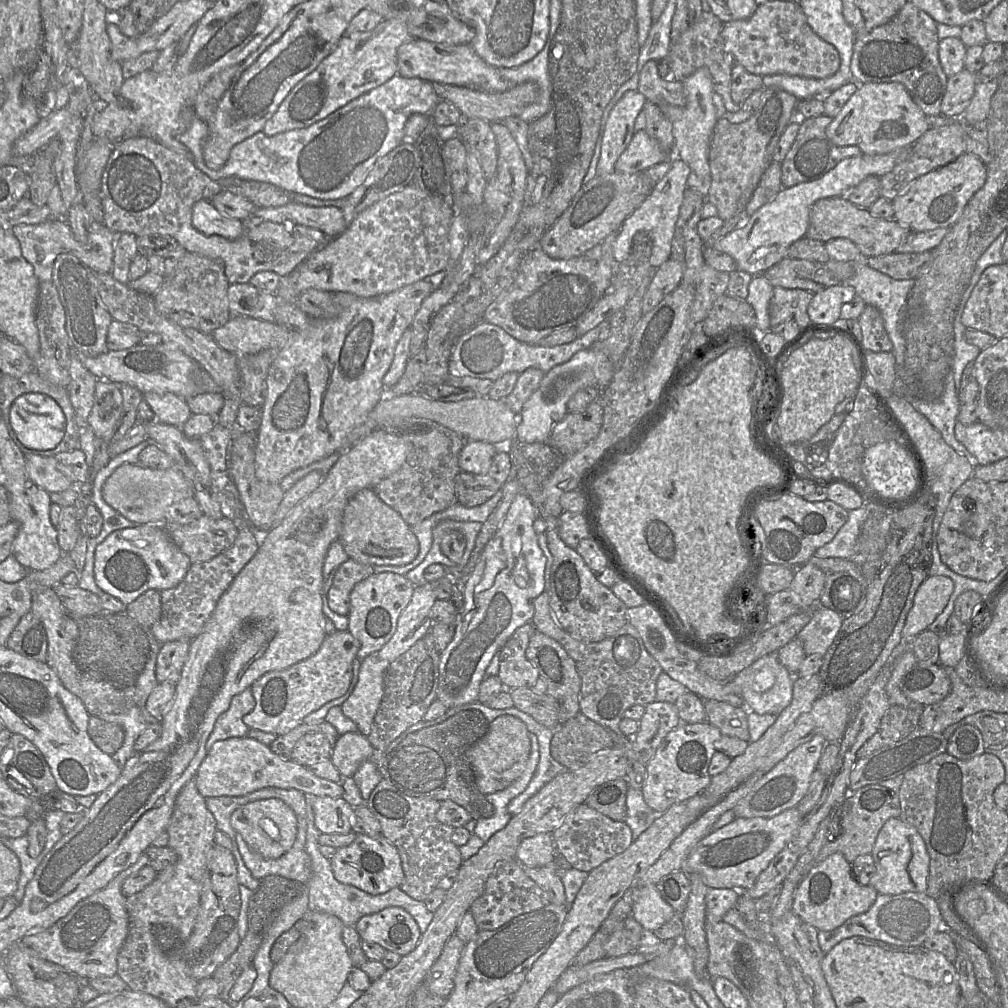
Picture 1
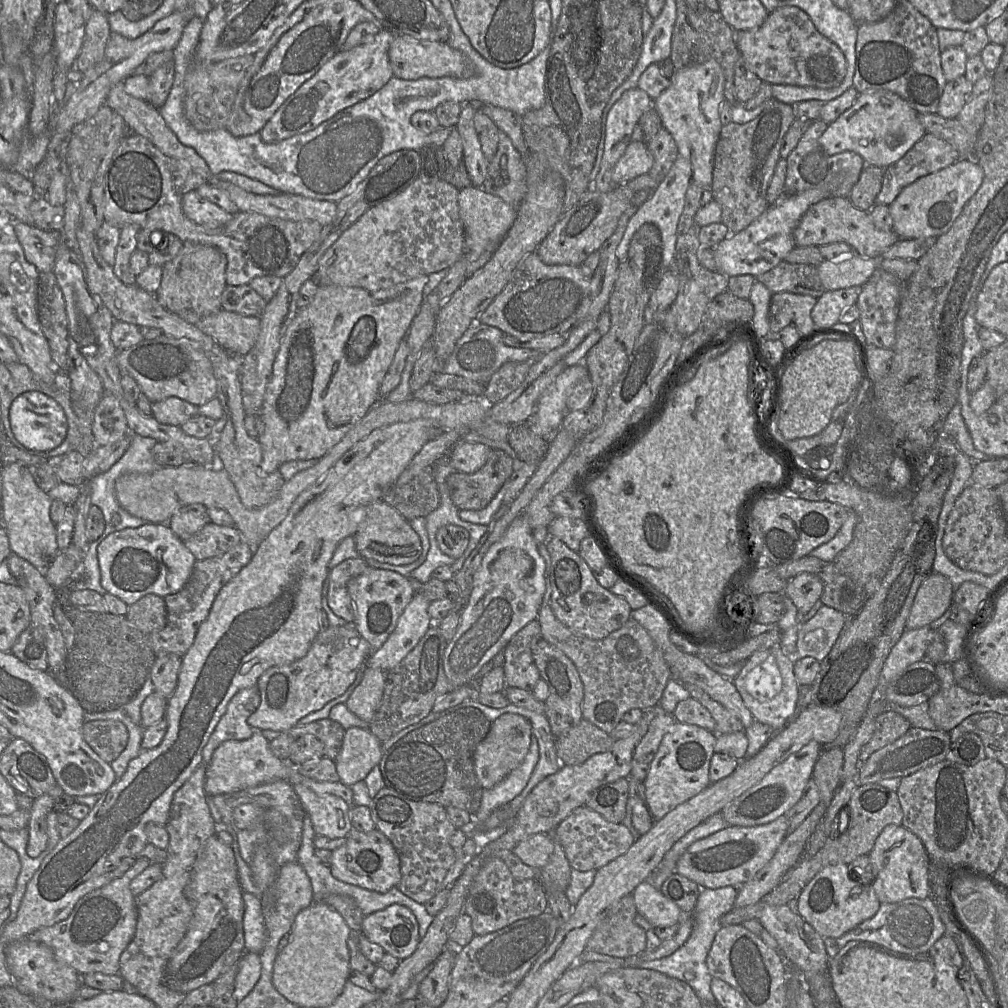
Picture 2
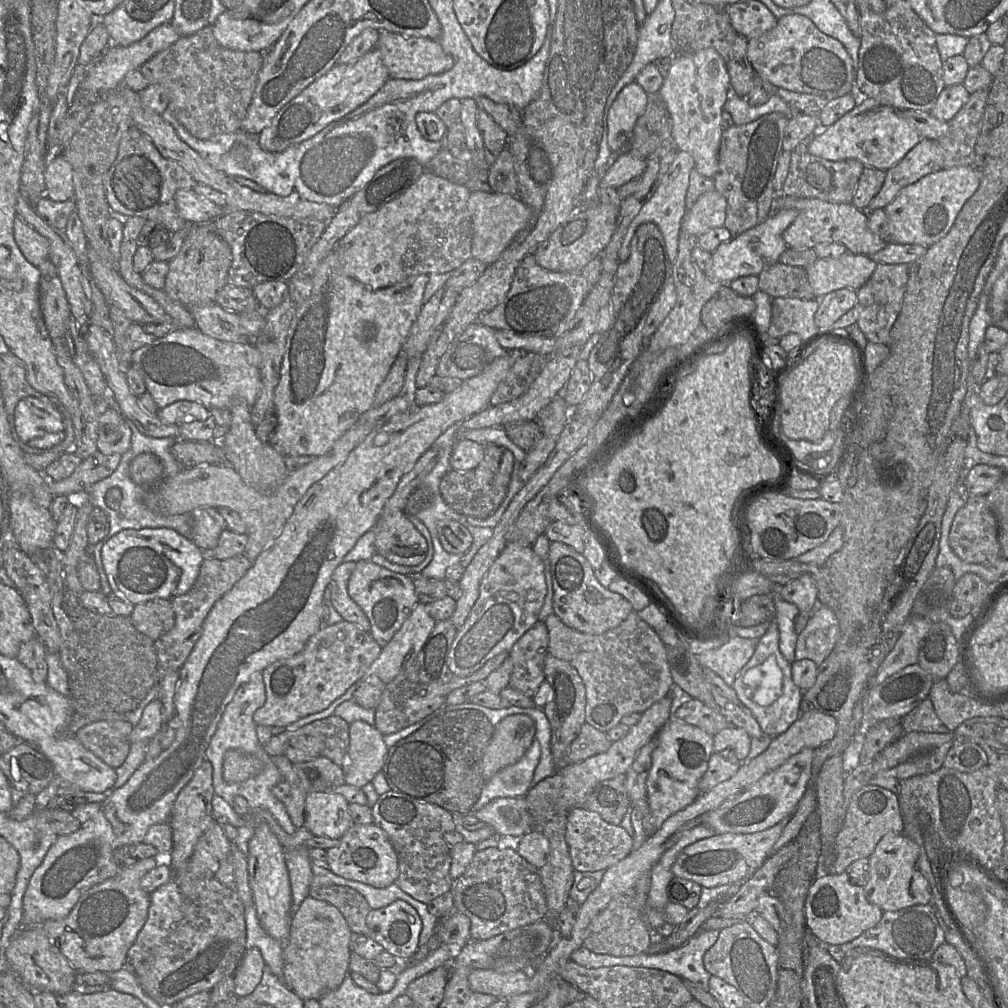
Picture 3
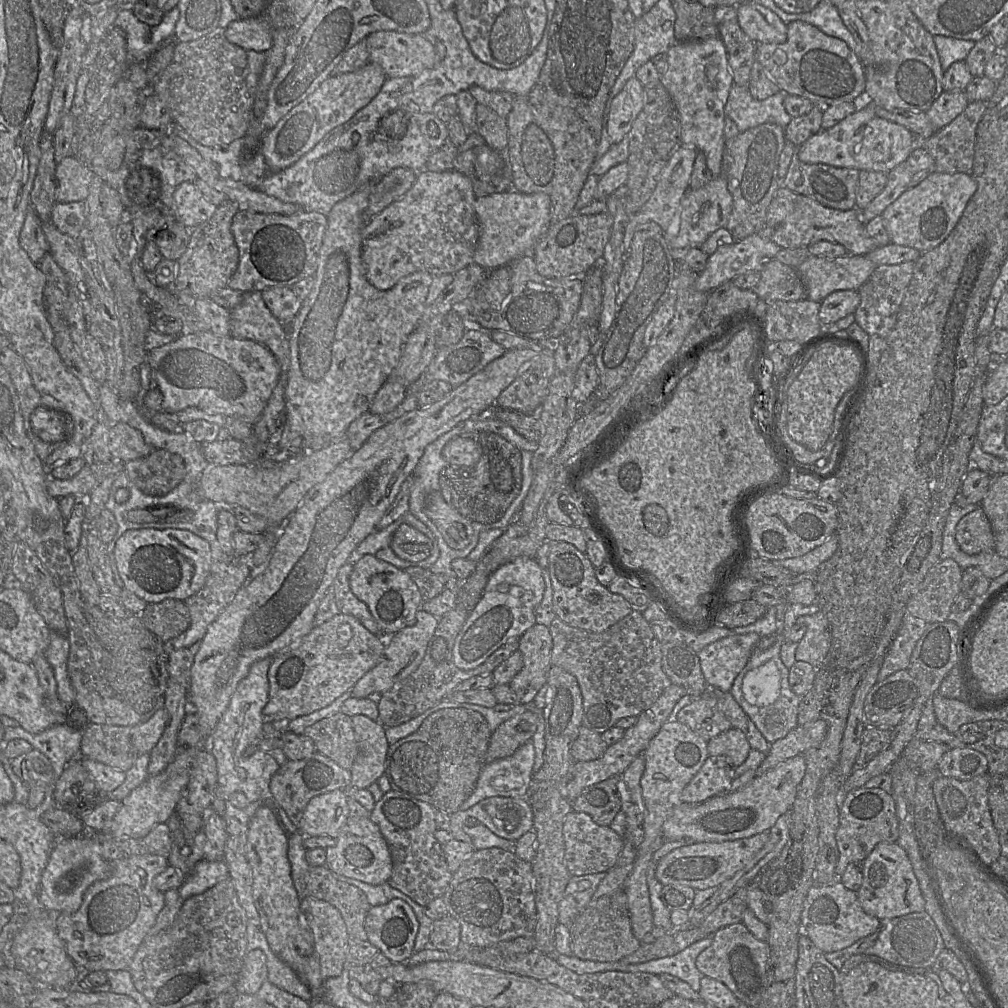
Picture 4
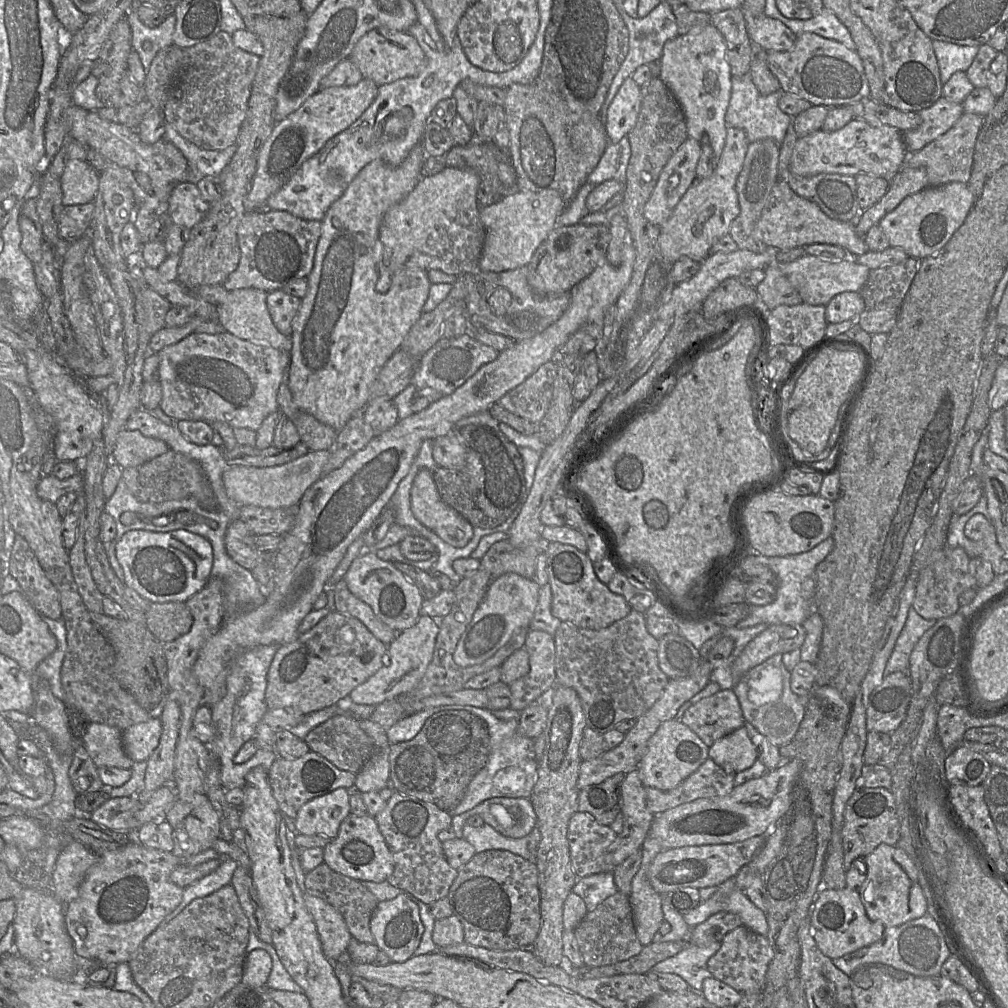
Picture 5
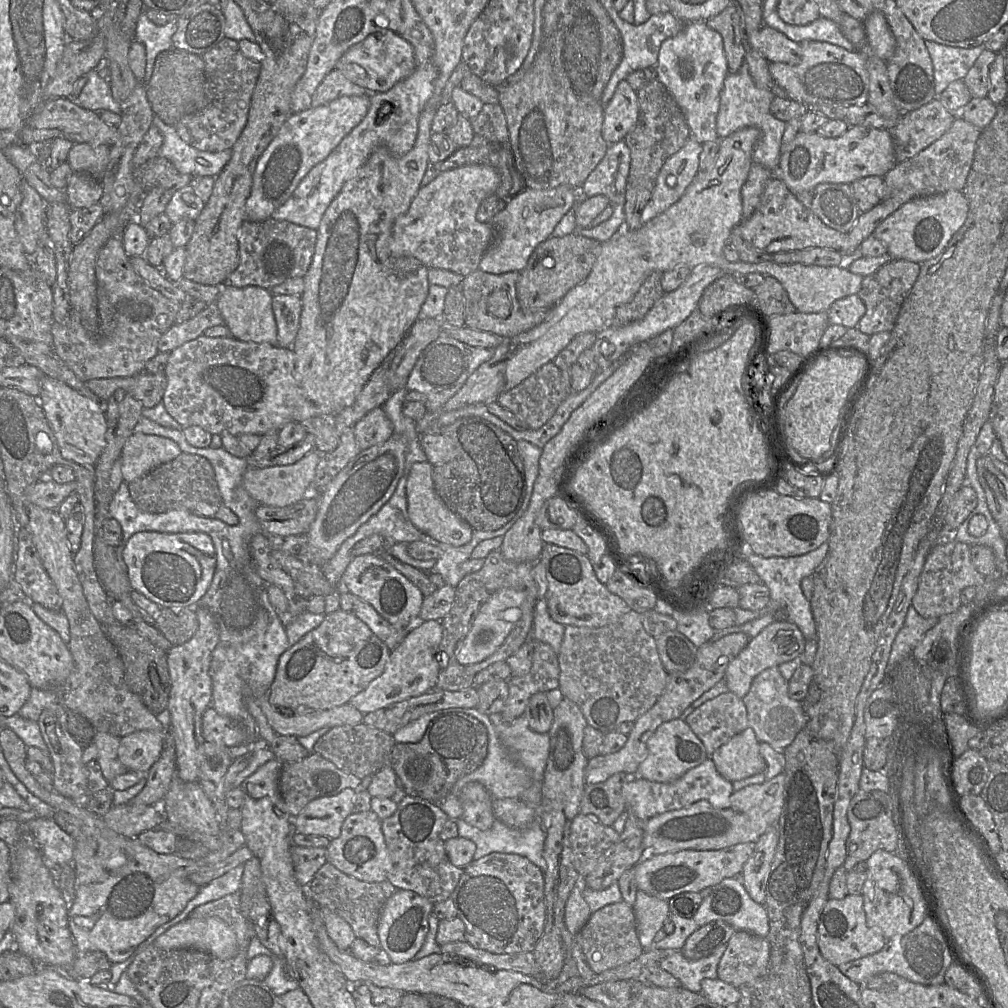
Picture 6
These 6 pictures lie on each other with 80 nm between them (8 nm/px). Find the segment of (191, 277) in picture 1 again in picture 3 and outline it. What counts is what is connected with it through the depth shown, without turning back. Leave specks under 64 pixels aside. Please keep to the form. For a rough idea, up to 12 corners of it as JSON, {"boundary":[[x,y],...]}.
{"boundary":[[213,222],[185,232],[163,290],[191,308],[215,302],[232,252]]}

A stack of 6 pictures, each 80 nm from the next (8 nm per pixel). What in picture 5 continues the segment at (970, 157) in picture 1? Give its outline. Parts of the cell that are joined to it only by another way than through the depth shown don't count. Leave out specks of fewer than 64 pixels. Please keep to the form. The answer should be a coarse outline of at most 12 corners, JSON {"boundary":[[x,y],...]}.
{"boundary":[[967,183],[928,186],[879,222],[891,247],[922,260],[962,225]]}

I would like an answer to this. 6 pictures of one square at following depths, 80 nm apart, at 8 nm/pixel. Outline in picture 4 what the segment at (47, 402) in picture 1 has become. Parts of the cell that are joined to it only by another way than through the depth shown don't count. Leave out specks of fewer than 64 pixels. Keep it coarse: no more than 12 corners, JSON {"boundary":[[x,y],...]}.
{"boundary":[[37,407],[31,433],[46,443],[64,441],[64,420],[54,408]]}

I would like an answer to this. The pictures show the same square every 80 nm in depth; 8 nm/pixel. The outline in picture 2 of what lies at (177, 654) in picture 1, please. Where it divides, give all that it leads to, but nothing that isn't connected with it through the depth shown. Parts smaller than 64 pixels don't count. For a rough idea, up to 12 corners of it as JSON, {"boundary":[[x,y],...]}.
{"boundary":[[182,656],[157,657],[150,677],[155,692],[169,699],[176,689]]}

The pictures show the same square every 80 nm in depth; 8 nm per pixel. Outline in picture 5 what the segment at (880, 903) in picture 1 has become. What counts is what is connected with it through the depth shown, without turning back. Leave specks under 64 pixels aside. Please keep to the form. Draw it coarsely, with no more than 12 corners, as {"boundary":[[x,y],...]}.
{"boundary":[[928,914],[832,963],[939,976],[950,951]]}

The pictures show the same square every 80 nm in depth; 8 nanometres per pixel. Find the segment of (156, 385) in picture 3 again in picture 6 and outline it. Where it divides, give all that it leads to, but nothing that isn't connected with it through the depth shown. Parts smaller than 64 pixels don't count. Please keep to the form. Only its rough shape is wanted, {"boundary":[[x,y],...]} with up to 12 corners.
{"boundary":[[202,335],[170,352],[182,428],[262,436],[323,416],[291,348]]}

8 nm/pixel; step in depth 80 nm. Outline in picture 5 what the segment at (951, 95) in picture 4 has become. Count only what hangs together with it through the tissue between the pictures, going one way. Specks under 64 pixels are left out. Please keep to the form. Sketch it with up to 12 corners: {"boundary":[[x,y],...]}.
{"boundary":[[941,96],[919,111],[920,125],[903,132],[908,154],[948,131],[963,103]]}

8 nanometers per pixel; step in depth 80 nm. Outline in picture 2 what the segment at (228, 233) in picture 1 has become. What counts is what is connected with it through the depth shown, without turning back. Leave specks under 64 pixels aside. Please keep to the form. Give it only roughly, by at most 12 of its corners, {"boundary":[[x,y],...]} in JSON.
{"boundary":[[184,194],[188,219],[207,228],[222,227],[229,213],[200,196]]}

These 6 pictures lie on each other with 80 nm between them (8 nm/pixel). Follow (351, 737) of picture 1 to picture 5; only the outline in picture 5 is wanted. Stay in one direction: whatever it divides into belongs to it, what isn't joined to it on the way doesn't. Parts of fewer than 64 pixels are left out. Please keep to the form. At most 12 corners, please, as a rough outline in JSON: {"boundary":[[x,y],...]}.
{"boundary":[[358,719],[375,753],[356,774],[354,791],[379,792],[390,784],[386,730]]}

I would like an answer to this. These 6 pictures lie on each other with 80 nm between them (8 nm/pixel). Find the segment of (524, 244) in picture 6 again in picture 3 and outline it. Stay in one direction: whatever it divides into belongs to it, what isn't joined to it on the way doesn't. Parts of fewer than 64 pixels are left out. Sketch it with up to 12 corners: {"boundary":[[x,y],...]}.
{"boundary":[[474,191],[471,257],[494,263],[533,220],[519,197]]}

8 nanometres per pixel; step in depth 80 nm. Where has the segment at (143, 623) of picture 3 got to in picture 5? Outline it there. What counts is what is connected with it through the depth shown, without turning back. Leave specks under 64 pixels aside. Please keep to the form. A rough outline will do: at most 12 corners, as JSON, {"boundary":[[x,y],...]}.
{"boundary":[[182,602],[152,603],[146,628],[162,644],[187,634]]}

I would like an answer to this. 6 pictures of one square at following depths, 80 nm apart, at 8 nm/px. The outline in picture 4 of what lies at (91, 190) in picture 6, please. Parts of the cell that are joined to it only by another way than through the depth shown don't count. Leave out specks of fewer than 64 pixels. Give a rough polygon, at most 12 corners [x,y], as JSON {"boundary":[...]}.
{"boundary":[[75,156],[56,163],[56,203],[84,202],[93,172]]}

